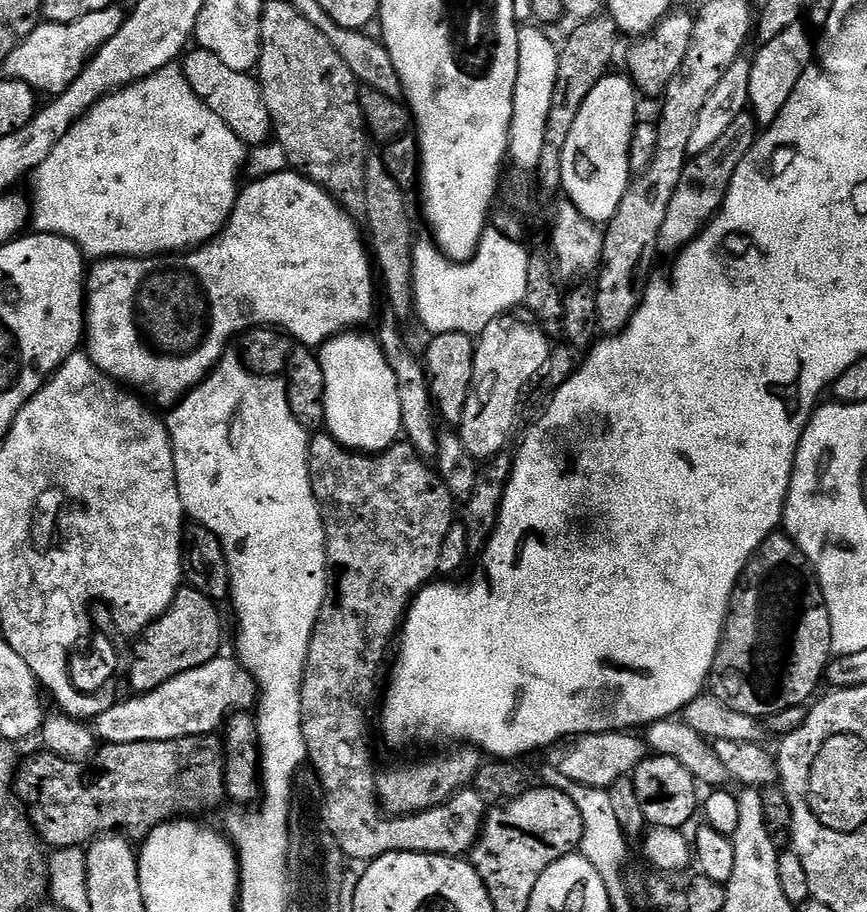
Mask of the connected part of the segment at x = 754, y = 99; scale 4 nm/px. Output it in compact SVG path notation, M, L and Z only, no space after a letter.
M798 23L790 26L790 30L782 30L778 38L760 44L760 53L751 57L749 107L759 125L770 126L776 120L782 107L789 101L790 94L797 88L799 79L804 76L805 70L813 67L814 36L812 40L813 33L804 27L803 23Z

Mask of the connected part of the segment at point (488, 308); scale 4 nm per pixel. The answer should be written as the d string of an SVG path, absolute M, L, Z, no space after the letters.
M492 226L485 231L483 238L480 240L480 244L476 248L476 253L473 254L471 260L463 262L457 262L451 260L450 257L444 255L440 251L440 247L437 246L435 240L431 238L425 238L425 240L417 239L415 241L415 248L413 250L413 268L412 268L412 290L413 298L415 300L414 316L415 319L420 319L421 324L424 326L428 334L437 336L438 334L450 334L451 332L461 332L467 336L473 338L479 337L482 330L486 330L486 326L490 326L490 322L494 322L494 318L498 318L502 314L511 312L523 305L524 299L526 298L526 281L530 274L530 252L529 249L524 249L525 245L519 240L511 240L501 234L500 229Z

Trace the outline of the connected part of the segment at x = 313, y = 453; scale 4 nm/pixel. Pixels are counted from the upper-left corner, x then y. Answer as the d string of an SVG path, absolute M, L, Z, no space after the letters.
M316 434L308 442L308 465L312 471L312 489L324 519L328 589L310 638L300 693L308 764L316 771L324 791L322 823L349 861L371 862L395 852L463 857L471 853L484 827L486 805L482 797L475 790L465 790L454 794L442 806L415 812L413 816L387 815L376 794L378 772L372 769L372 752L364 737L368 724L360 709L364 700L376 692L376 671L383 666L388 647L391 644L393 647L412 600L437 579L442 542L446 542L446 534L450 534L454 523L454 498L439 471L407 442L397 442L384 452L365 454L345 448L332 436Z

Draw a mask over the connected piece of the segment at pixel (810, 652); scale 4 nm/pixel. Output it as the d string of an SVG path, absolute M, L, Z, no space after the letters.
M787 534L767 536L745 566L740 582L732 592L724 633L720 636L720 649L712 663L711 695L726 702L730 710L757 718L771 718L774 714L782 714L782 710L807 705L821 691L820 684L822 688L828 661L833 655L830 610L812 564Z

